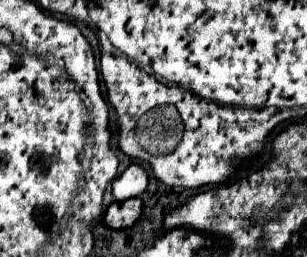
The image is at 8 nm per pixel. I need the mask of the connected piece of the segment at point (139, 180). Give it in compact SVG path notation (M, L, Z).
M132 163L124 175L116 177L112 183L112 193L116 201L124 201L128 197L140 197L148 187L148 173L140 163Z

